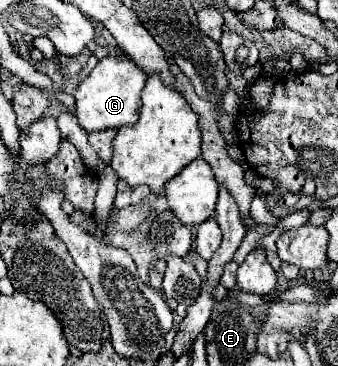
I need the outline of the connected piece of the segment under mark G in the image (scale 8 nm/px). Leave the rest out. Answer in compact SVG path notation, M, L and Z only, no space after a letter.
M118 52L102 58L90 76L76 88L76 118L86 132L130 126L138 122L140 92L146 84L146 72L138 68L128 54Z

